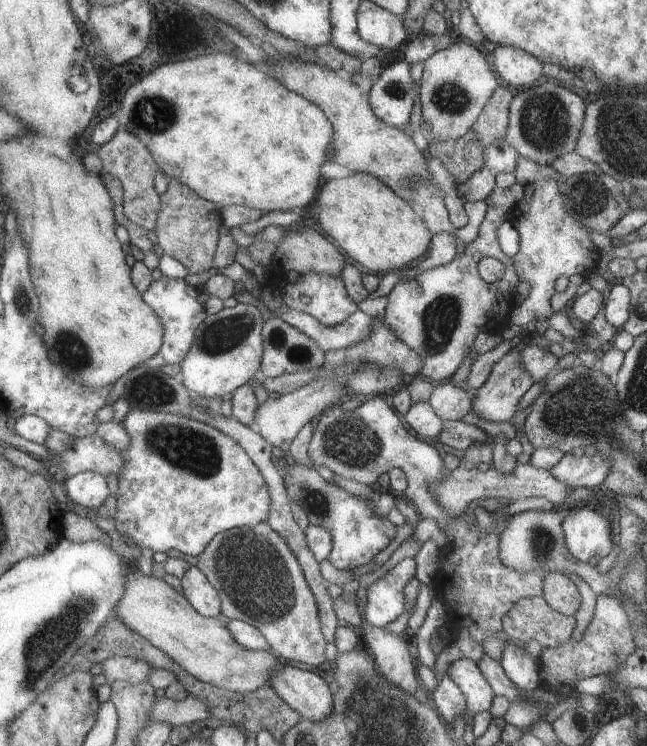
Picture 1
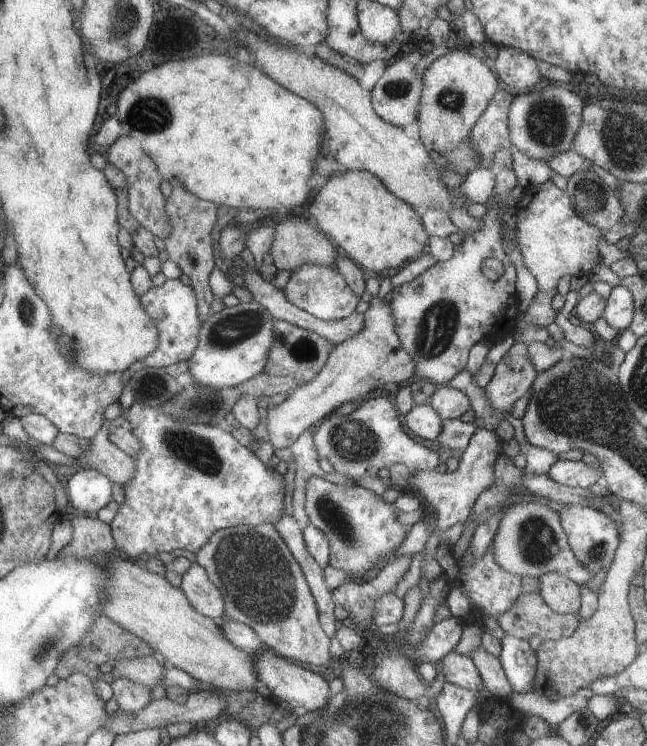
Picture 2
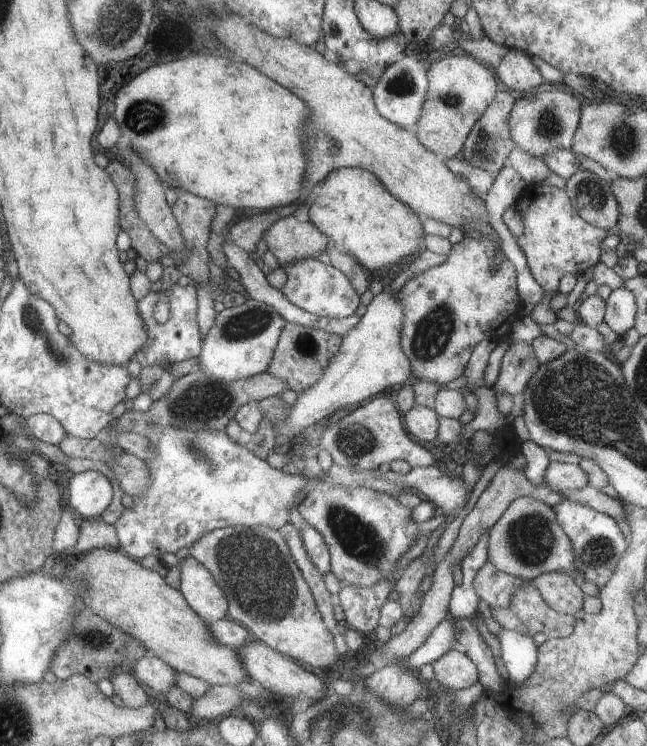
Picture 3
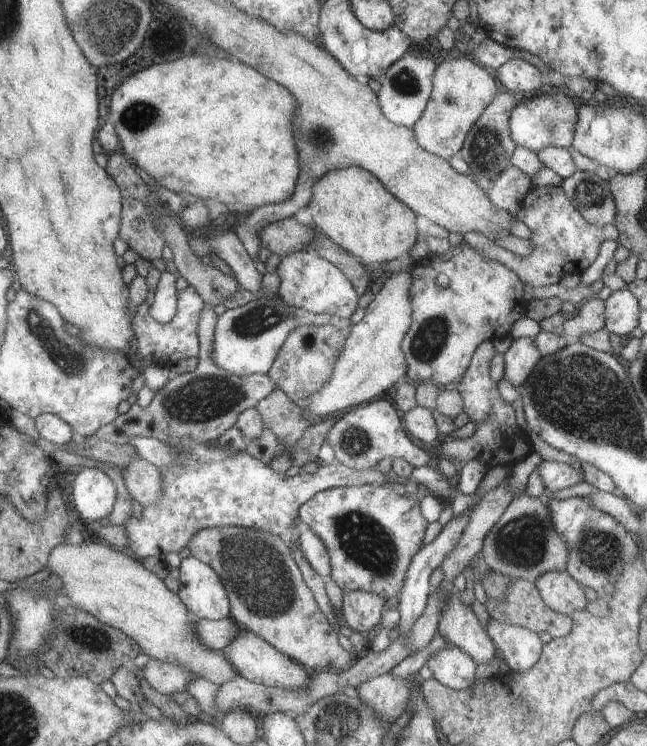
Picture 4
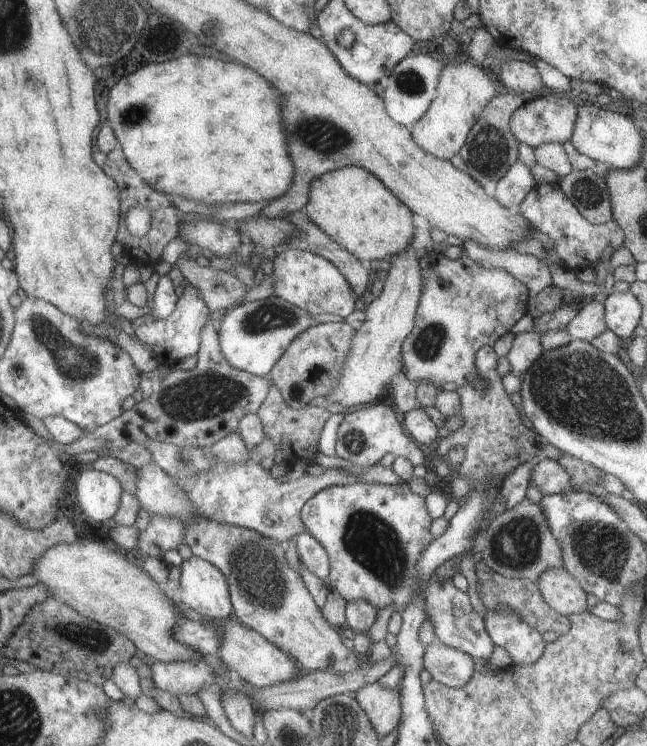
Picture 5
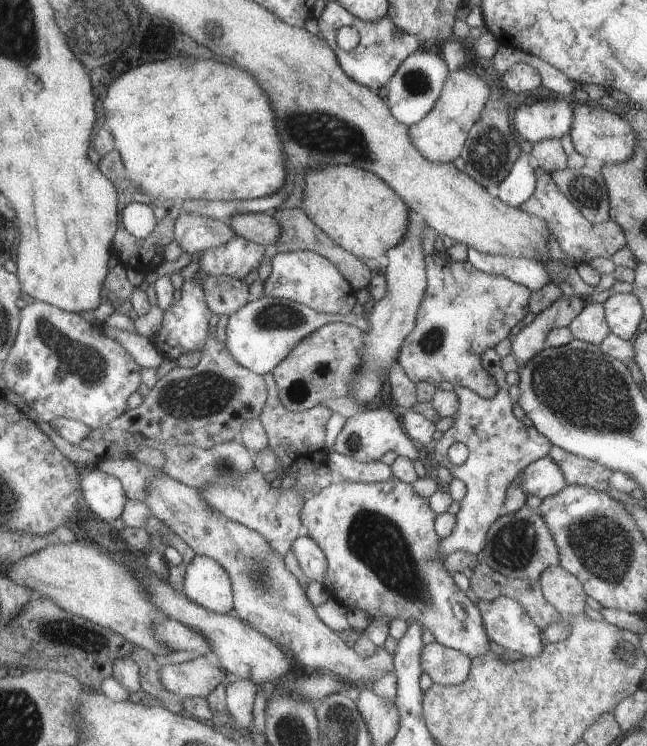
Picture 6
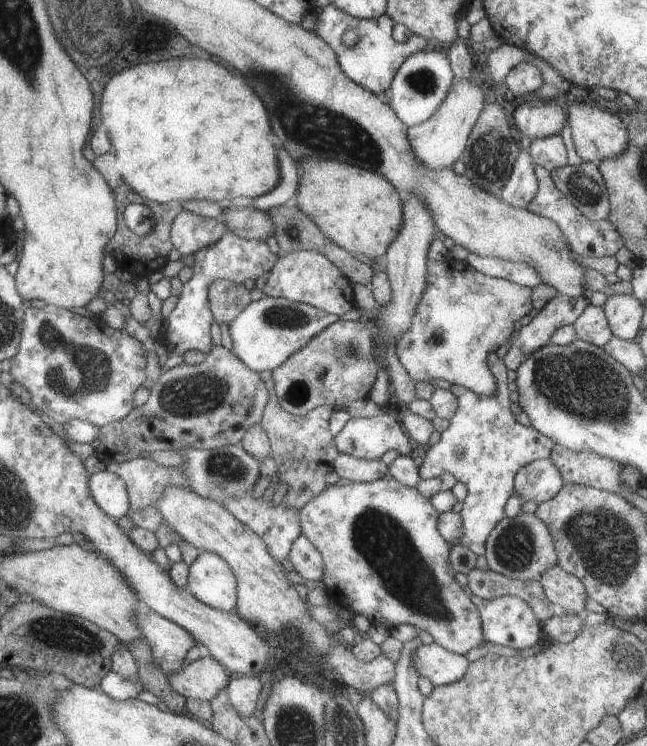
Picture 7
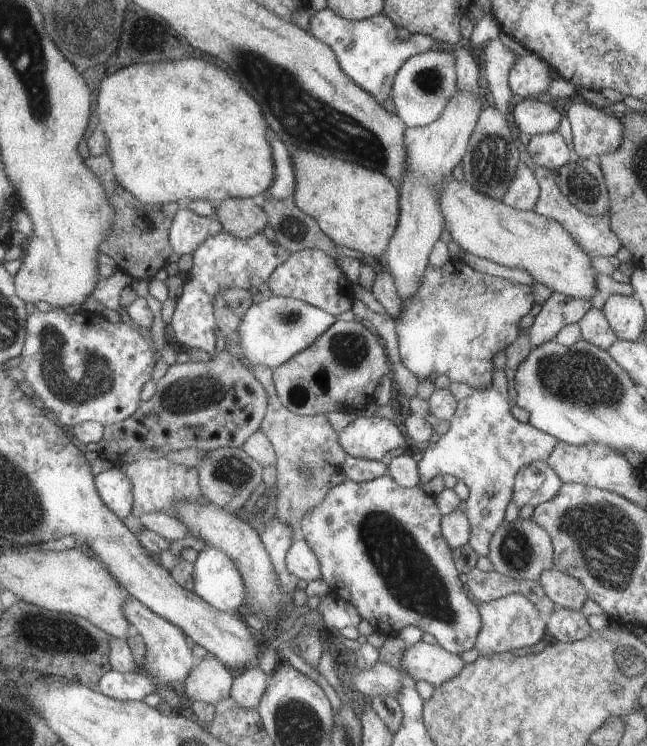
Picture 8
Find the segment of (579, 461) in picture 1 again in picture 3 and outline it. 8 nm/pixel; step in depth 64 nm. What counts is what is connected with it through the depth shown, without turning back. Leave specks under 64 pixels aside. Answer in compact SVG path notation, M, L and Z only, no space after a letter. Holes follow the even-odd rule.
M549 462L545 474L543 474L543 484L551 486L553 490L583 490L587 486L587 474L575 466L575 464L559 464L559 462Z

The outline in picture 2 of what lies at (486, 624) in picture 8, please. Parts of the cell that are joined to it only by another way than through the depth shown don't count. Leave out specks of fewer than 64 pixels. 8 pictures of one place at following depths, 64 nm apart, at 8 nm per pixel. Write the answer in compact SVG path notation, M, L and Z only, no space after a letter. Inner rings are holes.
M503 636L499 662L515 694L529 694L533 690L533 676L537 672L537 654L535 650L529 648L527 640Z

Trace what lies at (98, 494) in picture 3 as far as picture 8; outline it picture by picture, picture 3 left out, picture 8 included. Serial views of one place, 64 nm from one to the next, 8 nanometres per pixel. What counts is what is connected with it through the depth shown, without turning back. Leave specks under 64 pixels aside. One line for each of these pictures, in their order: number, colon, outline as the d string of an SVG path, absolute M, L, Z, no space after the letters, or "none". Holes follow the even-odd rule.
4: M83 468L71 484L73 508L79 512L85 524L107 518L115 504L115 498L115 486L111 478L103 474L103 470Z
5: M81 468L79 476L75 478L77 506L87 516L87 522L91 522L93 526L113 518L119 506L121 492L121 482L105 472Z
6: M95 468L83 476L81 492L93 516L105 520L107 524L113 524L115 518L121 516L127 496L119 478L109 476Z
7: M95 472L91 474L91 482L87 482L87 486L91 488L91 498L95 500L95 504L99 504L99 510L109 516L111 520L119 520L123 516L127 516L129 506L129 492L127 492L127 484L123 484L123 480L111 472Z
8: M113 458L113 466L95 476L95 488L99 490L99 498L103 500L103 504L107 504L107 508L115 516L127 518L135 506L135 494L127 476L115 466L117 460Z

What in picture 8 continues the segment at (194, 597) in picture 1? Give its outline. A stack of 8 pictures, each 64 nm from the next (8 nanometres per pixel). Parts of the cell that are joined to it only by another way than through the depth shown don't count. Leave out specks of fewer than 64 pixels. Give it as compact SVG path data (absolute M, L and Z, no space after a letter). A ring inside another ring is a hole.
M203 548L203 552L197 554L191 570L191 578L195 580L195 590L191 590L195 596L199 596L205 604L211 604L217 612L235 612L239 614L243 610L243 602L247 602L243 574L239 568L235 568L235 560L227 556L225 552L217 548Z

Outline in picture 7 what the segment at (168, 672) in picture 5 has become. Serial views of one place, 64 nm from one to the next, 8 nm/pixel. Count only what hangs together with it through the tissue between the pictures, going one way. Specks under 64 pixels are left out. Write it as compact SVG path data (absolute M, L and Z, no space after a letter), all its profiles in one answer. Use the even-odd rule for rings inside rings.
M199 658L175 666L167 676L167 684L183 700L209 702L217 690L229 684L229 674L213 658Z

